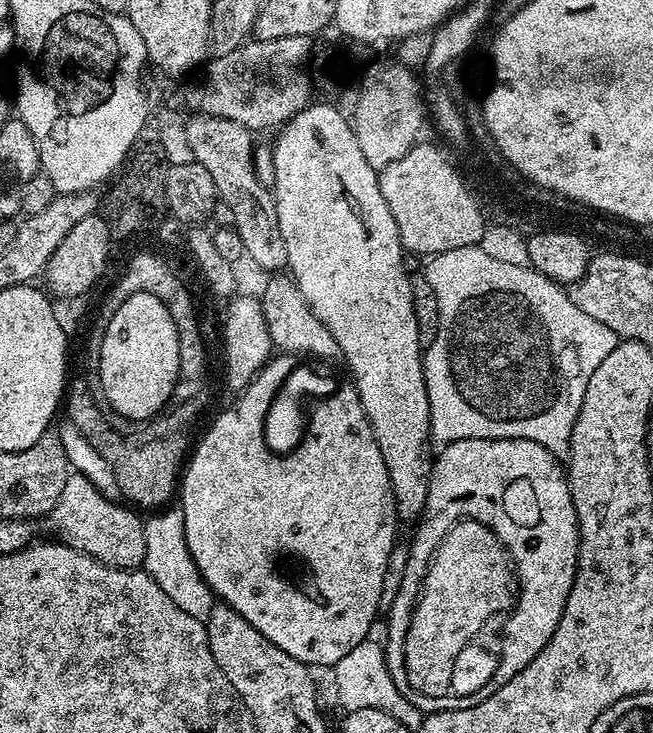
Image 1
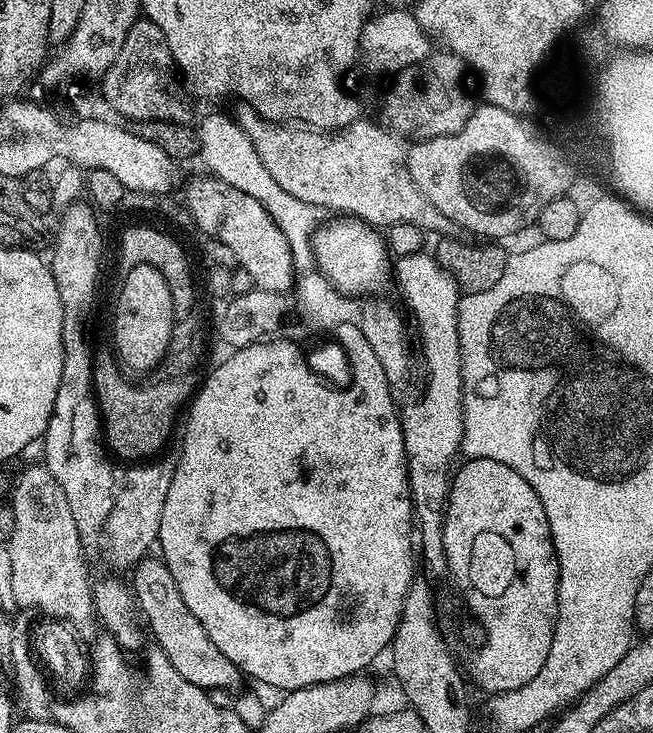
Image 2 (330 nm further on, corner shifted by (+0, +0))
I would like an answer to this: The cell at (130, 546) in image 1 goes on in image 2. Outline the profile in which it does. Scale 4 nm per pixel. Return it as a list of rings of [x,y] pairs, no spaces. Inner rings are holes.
[[[145,558],[139,561],[134,568],[136,573],[130,579],[130,588],[146,621],[147,631],[151,638],[153,636],[156,639],[155,647],[166,654],[170,666],[174,666],[174,670],[178,670],[178,674],[182,674],[186,682],[194,682],[194,686],[205,690],[221,688],[224,692],[235,693],[235,688],[242,681],[240,669],[234,662],[230,662],[230,658],[226,658],[226,654],[222,654],[222,650],[218,650],[218,646],[214,646],[214,642],[210,642],[210,634],[202,630],[202,622],[198,622],[190,606],[182,602],[182,594],[163,559],[155,559]]]

